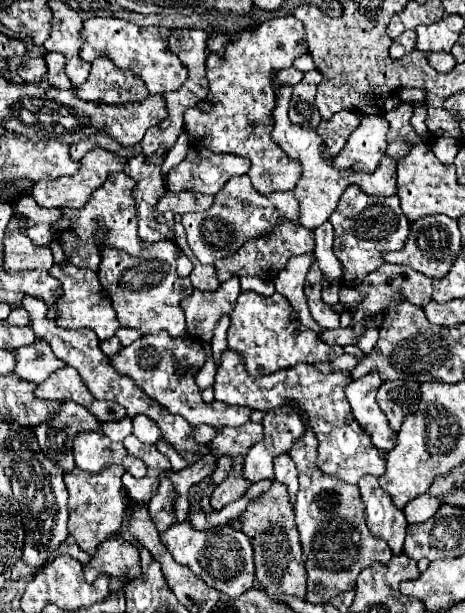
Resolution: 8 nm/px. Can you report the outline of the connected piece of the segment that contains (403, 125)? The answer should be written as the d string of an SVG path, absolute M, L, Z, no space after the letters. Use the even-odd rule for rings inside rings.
M400 102L388 116L388 124L390 124L390 132L388 132L388 148L386 154L400 162L400 158L404 158L416 144L422 144L420 136L416 136L416 130L410 124L412 118L412 108L416 104L424 104L424 102Z

